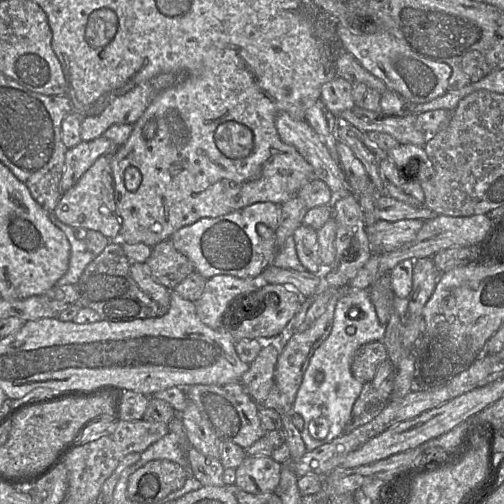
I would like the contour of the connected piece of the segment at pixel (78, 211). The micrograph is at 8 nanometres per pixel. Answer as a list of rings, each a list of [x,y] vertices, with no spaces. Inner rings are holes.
[[[110,156],[99,157],[79,181],[62,194],[52,216],[72,228],[95,230],[111,241],[120,241],[121,221],[116,215]]]

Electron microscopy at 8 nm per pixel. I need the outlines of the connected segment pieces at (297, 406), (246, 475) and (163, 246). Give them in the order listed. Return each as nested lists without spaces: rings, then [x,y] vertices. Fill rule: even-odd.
[[[348,287],[348,291],[343,290],[343,294],[335,306],[332,330],[311,356],[293,404],[293,412],[299,414],[304,420],[300,434],[307,451],[312,451],[323,444],[329,443],[344,433],[344,428],[351,416],[353,404],[360,395],[364,384],[352,374],[353,355],[365,343],[382,341],[385,330],[386,325],[380,323],[368,290],[350,287]],[[354,307],[358,308],[360,313],[358,317],[351,318],[349,317],[349,311]],[[320,371],[325,375],[322,382],[315,379],[315,374]],[[318,417],[325,417],[329,421],[329,432],[322,440],[313,438],[309,432],[310,422]]]
[[[246,456],[236,468],[235,485],[251,494],[275,492],[281,478],[282,464],[271,457]]]
[[[171,239],[152,247],[145,266],[155,281],[170,290],[195,271],[192,262],[175,248]]]

